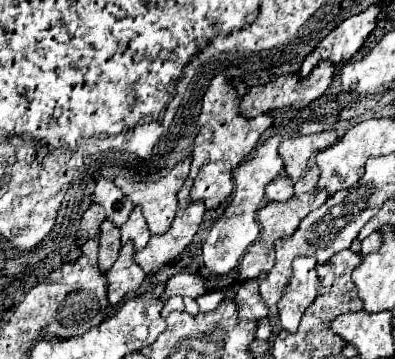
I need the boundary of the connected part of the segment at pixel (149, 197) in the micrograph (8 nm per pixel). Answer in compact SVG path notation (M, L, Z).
M192 153L184 157L180 165L176 165L184 173L168 173L158 181L132 181L120 175L114 179L116 187L122 189L122 193L142 209L152 235L162 235L172 225L178 207L176 193L180 191L180 187L188 177L190 161L192 161Z

